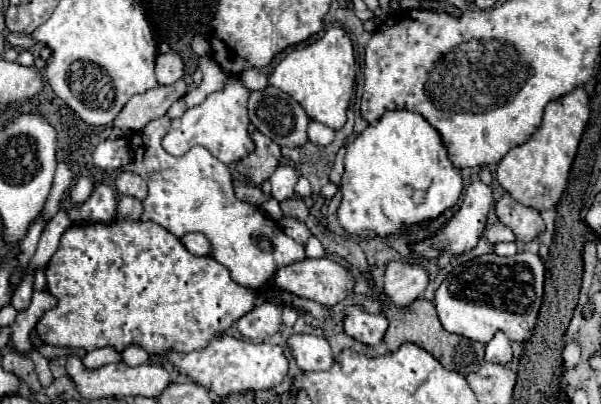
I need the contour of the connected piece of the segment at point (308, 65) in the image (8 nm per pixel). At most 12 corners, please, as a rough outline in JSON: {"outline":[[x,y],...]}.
{"outline":[[349,34],[297,46],[269,84],[339,130],[355,84]]}

